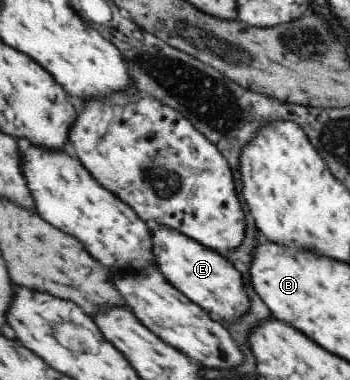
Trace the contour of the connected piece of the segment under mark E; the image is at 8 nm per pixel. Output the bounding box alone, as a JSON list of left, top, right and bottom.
[147,219,250,321]

